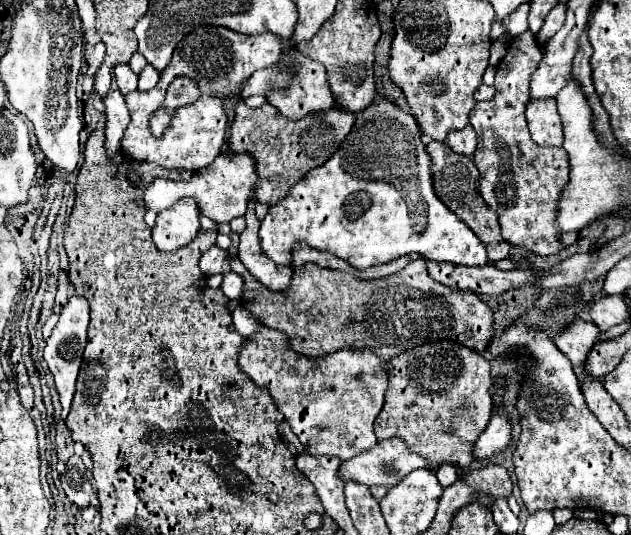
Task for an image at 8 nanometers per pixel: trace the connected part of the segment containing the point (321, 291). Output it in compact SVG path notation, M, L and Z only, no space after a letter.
M238 258L230 262L230 270L240 274L246 282L242 306L248 308L256 318L260 318L264 326L286 332L292 348L298 354L304 354L306 358L324 358L336 350L346 350L346 348L354 350L356 342L360 342L362 348L370 348L380 360L390 360L410 348L416 348L418 344L438 342L438 340L460 342L476 350L478 354L484 354L494 338L492 310L470 290L452 290L432 280L426 272L424 258L412 260L404 270L396 274L390 274L386 278L372 278L372 280L358 280L348 274L318 268L316 264L304 264L302 268L294 270L292 284L286 294L270 292L264 284L252 278L252 274L248 274L248 268L244 268L244 264Z

